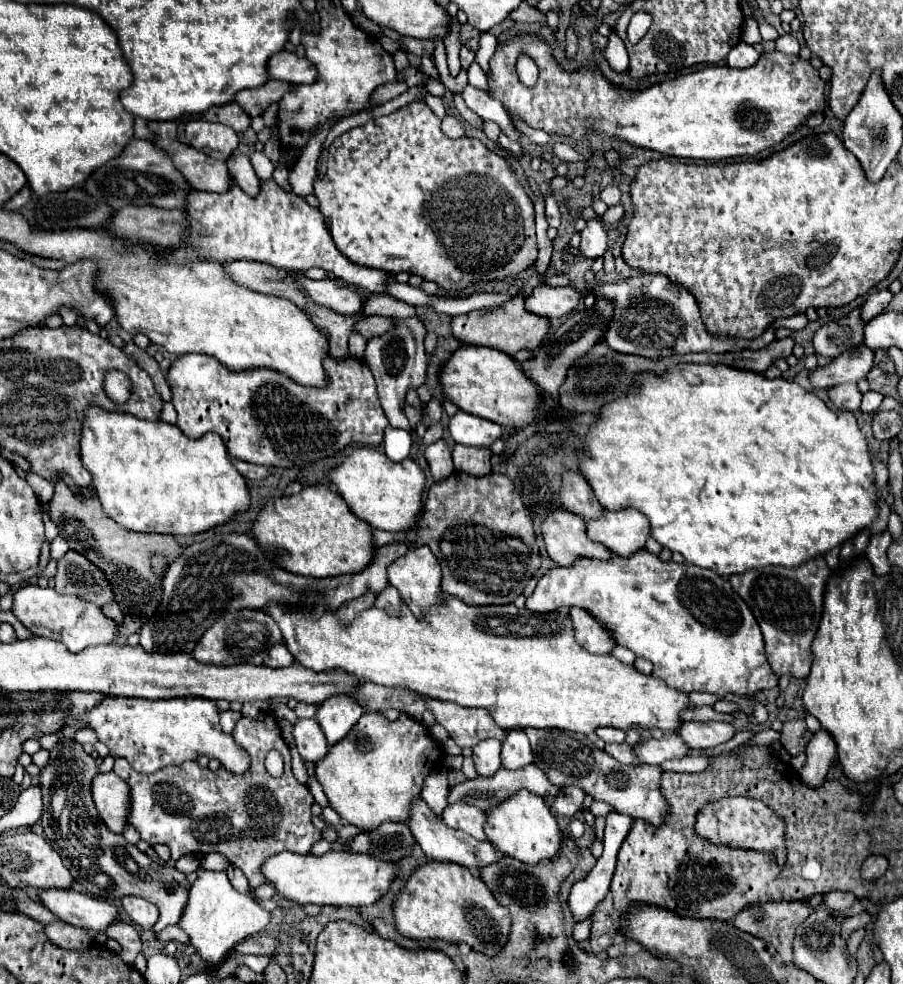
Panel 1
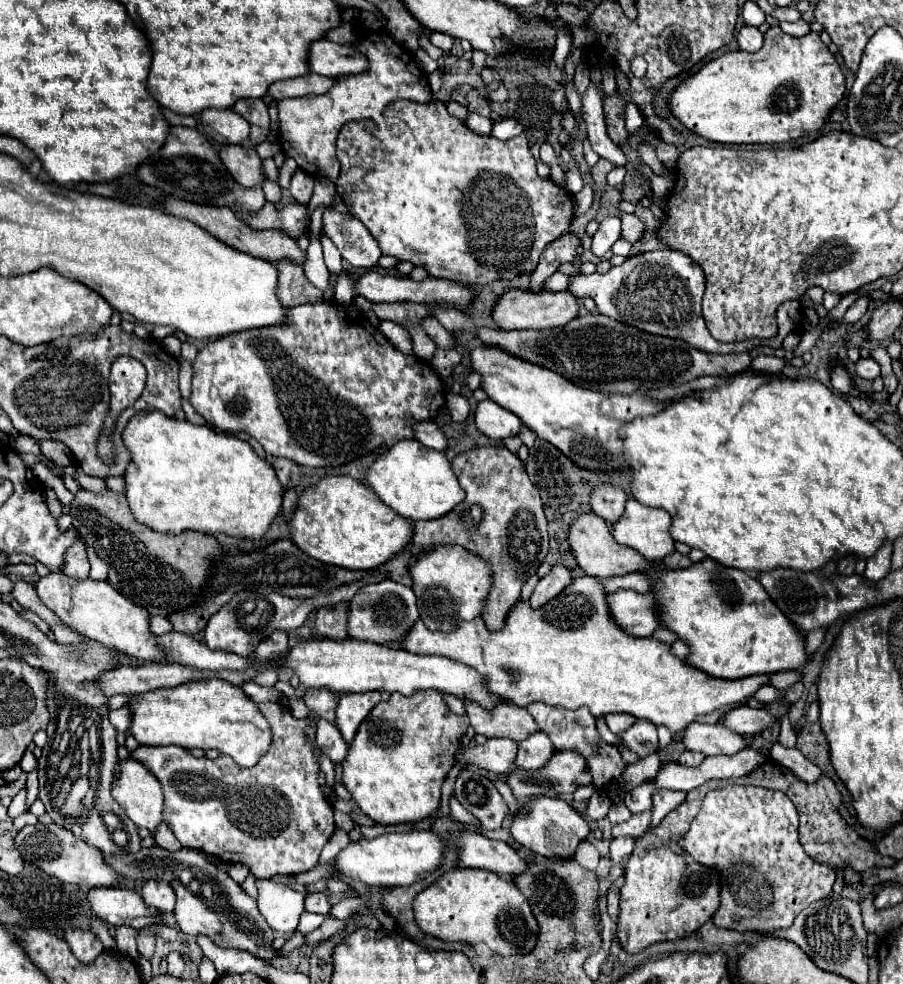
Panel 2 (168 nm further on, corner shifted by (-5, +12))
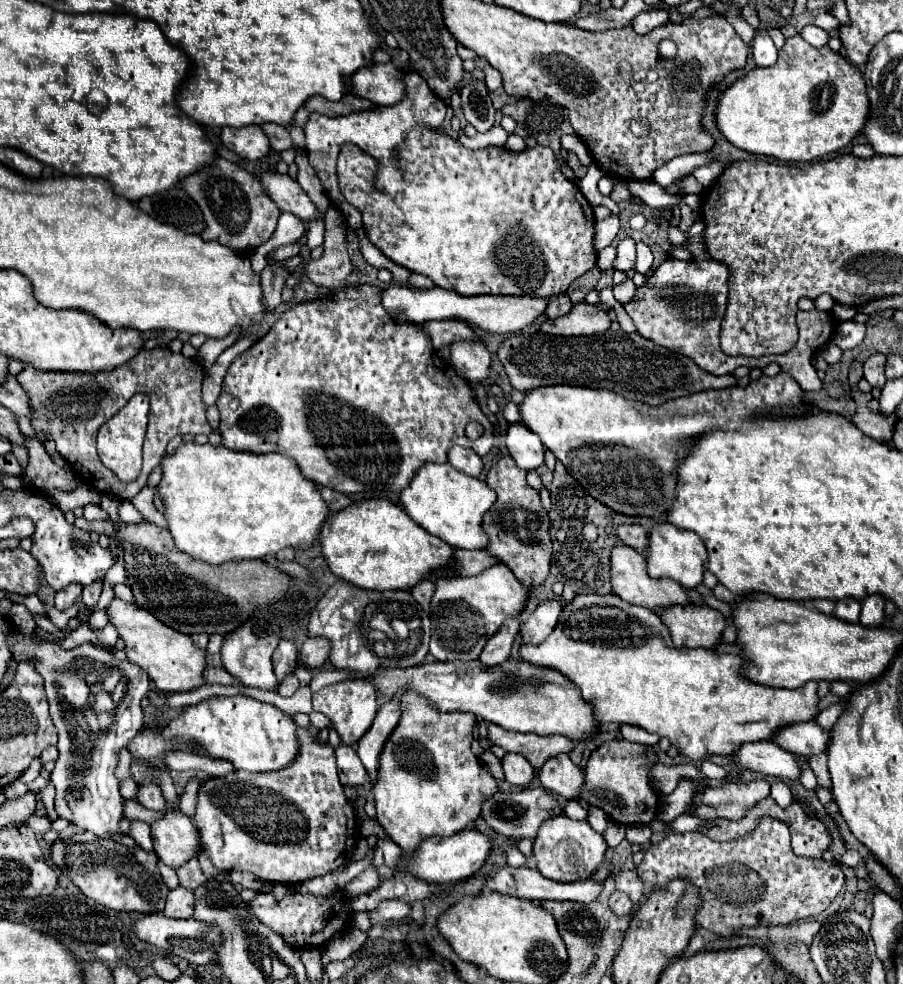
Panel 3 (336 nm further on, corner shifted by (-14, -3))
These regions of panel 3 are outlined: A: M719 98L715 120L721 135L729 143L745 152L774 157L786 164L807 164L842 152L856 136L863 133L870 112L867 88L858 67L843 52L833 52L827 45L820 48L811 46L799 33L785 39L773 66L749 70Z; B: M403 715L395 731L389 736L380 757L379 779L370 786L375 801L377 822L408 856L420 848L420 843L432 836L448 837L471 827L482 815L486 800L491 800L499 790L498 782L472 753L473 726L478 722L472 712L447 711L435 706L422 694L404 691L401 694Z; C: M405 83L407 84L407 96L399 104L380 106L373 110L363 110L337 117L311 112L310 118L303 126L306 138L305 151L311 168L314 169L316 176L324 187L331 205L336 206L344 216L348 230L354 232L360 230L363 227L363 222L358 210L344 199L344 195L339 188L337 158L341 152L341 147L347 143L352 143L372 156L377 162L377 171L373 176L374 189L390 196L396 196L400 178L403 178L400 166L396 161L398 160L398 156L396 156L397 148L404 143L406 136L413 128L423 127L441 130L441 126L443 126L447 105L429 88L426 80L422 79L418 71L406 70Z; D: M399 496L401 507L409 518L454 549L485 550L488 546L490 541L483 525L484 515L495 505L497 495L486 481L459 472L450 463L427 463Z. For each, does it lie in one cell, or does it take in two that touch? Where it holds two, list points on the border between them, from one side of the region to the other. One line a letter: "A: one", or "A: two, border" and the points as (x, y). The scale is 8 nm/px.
A: one
B: one
C: one
D: one

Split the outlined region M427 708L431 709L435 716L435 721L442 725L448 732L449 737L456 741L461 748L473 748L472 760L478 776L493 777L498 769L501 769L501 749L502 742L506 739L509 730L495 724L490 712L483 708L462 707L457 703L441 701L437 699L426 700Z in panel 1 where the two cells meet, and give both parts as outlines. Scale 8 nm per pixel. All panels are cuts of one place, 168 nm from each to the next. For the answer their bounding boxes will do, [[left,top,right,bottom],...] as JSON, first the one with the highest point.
[[426,699,509,748],[472,739,502,777]]

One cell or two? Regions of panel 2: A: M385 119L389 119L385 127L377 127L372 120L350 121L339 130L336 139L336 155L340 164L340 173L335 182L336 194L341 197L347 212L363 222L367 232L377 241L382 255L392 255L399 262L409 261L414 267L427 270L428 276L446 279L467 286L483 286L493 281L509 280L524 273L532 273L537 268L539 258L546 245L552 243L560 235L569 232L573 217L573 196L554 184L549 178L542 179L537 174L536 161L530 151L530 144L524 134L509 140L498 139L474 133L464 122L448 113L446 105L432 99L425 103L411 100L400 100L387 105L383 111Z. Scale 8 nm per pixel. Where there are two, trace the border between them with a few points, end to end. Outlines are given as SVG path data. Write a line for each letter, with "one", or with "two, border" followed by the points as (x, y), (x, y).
A: one

